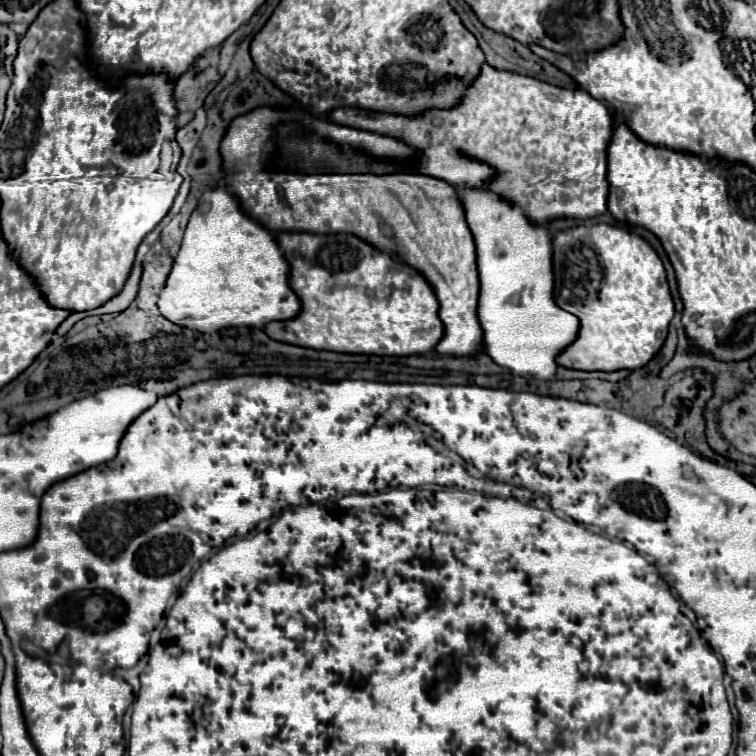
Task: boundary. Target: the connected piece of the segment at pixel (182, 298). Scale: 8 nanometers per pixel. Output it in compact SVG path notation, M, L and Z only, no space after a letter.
M203 196L191 214L177 262L173 262L173 270L161 290L157 306L167 320L199 332L215 332L227 326L263 328L271 320L287 320L297 316L301 308L297 294L289 288L287 272L287 262L267 228L247 218L237 204L219 204L217 198Z

